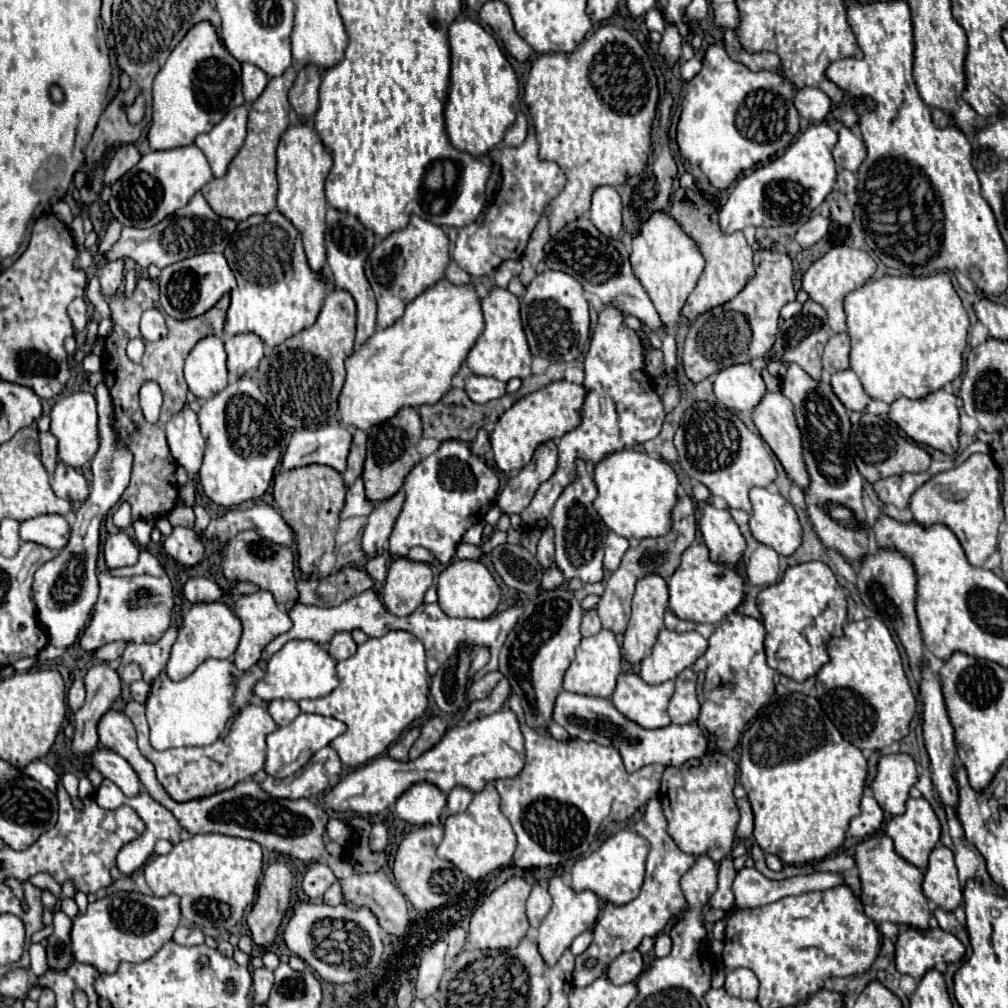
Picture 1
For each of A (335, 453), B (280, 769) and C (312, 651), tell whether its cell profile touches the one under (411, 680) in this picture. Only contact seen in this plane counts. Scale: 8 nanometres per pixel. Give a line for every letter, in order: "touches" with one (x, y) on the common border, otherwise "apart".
A: apart
B: touches (334, 718)
C: touches (330, 691)

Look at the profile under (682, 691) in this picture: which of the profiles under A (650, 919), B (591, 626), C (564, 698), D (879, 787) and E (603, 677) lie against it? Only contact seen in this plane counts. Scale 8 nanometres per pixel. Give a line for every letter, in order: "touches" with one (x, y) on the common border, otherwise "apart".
A: apart
B: apart
C: touches (683, 724)
D: apart
E: apart

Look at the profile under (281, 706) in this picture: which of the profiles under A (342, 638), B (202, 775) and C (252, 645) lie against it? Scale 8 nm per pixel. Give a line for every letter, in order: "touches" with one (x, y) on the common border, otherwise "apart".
A: apart
B: touches (270, 716)
C: apart

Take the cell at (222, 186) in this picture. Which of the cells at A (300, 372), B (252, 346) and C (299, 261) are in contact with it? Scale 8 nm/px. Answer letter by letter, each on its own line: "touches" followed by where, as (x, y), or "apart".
A: apart
B: apart
C: touches (258, 214)

